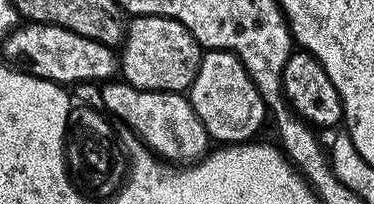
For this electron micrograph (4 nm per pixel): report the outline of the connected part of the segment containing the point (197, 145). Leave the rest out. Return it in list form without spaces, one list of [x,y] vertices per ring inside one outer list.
[[[107,82],[102,85],[103,108],[118,123],[120,120],[123,126],[134,132],[160,161],[186,166],[208,151],[207,131],[195,117],[190,99],[186,95],[177,92],[146,92],[137,90],[126,82],[115,83]]]

